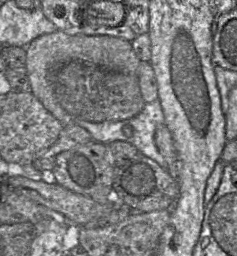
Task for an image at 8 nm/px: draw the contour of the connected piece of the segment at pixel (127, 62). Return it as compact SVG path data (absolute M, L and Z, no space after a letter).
M58 30L37 37L23 48L26 51L25 69L30 82L31 93L64 126L75 124L76 118L62 108L56 96L53 77L62 66L73 60L78 60L106 70L136 75L141 63L129 41L107 35L69 35Z

